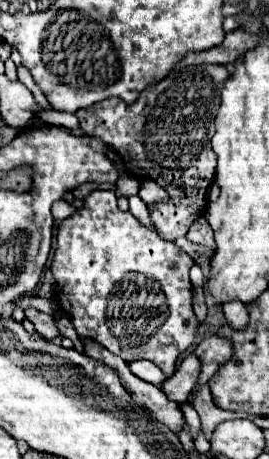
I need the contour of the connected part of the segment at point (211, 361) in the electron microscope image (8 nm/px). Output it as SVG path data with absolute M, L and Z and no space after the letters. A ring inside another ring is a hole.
M212 335L212 337L206 337L196 347L194 353L196 353L196 357L202 363L198 385L204 385L218 371L218 367L228 361L228 357L232 353L232 343L230 343L230 339L222 339L218 335Z

